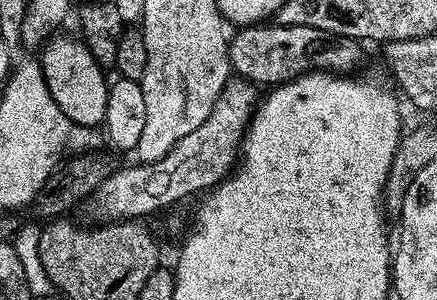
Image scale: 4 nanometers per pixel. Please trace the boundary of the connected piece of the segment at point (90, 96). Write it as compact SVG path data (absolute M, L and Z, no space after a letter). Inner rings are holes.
M51 35L40 52L42 73L46 79L48 90L62 108L62 112L74 124L83 127L98 126L105 121L106 107L110 84L106 80L107 73L95 62L92 54L86 49L81 39L70 36Z

